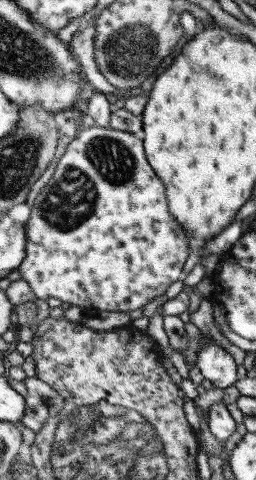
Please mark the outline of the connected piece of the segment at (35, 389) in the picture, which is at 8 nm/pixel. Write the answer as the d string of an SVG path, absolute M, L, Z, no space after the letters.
M29 377L25 383L29 387L29 393L26 414L21 422L33 432L39 433L49 418L64 411L65 397L37 377Z

